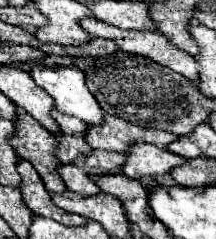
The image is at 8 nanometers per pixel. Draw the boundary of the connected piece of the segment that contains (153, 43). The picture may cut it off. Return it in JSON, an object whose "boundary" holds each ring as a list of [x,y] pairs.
{"boundary":[[[93,17],[83,19],[81,27],[91,35],[91,37],[105,37],[111,39],[121,51],[133,53],[133,55],[141,55],[141,57],[149,57],[181,75],[185,75],[187,79],[197,81],[199,79],[199,71],[197,71],[197,61],[173,47],[161,33],[157,31],[125,31],[107,23],[101,23]]]}

